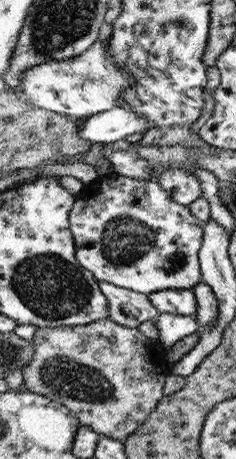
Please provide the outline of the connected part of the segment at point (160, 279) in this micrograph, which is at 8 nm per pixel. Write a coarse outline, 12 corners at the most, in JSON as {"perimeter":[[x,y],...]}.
{"perimeter":[[99,176],[77,256],[145,294],[202,281],[204,226],[156,179]]}

